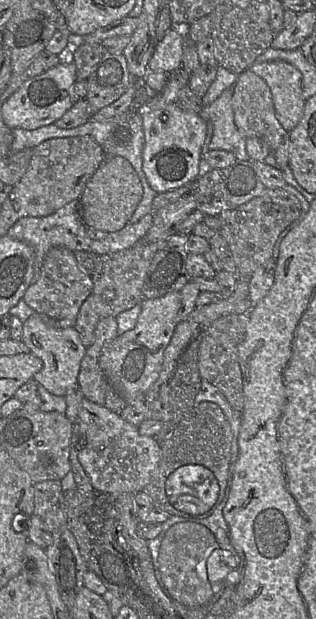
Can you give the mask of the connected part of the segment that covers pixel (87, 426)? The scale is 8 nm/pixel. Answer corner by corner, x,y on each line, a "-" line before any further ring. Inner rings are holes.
86,398
81,402
75,426
78,426
78,431
80,430
82,441
86,440
86,446
78,451
78,460
90,477
95,492
136,494
144,491
156,475
161,458
161,443
155,437
140,434
138,426
127,422
119,414

